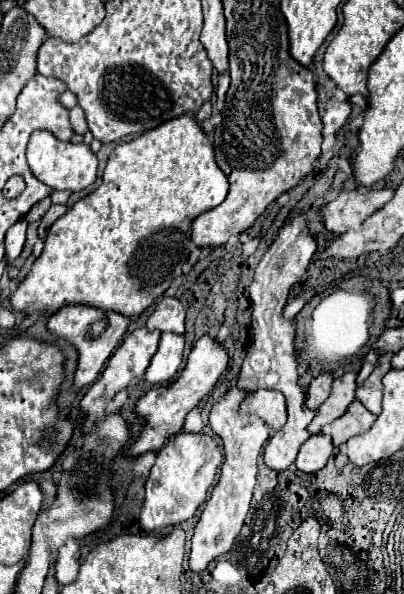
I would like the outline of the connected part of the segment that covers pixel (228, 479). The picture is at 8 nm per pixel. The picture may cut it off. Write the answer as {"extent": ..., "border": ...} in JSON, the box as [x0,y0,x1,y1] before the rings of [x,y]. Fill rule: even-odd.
{"extent":[189,379,269,573],"border":[[[233,379],[227,395],[219,403],[213,405],[211,415],[209,415],[211,429],[223,441],[225,461],[221,467],[221,479],[219,479],[217,487],[213,489],[211,499],[205,503],[199,523],[195,525],[195,535],[191,539],[193,547],[191,547],[189,567],[195,573],[207,571],[209,563],[213,563],[217,557],[231,551],[235,539],[239,537],[239,533],[245,525],[245,519],[247,519],[247,513],[251,507],[253,487],[255,487],[255,477],[257,477],[257,459],[259,459],[265,443],[269,441],[269,427],[257,417],[247,415],[247,419],[245,419],[243,415],[237,413],[237,407],[243,401],[243,397],[245,397],[245,393],[235,387],[235,379]]]}

